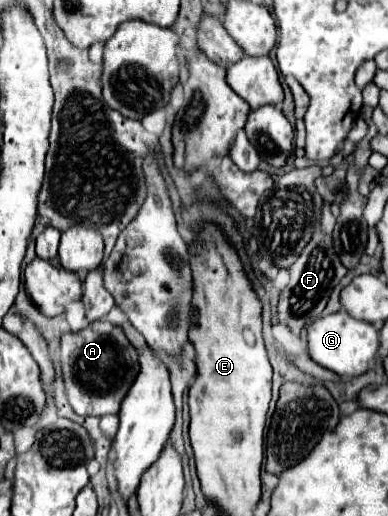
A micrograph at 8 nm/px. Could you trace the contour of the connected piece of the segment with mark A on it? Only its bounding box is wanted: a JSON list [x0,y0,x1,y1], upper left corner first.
[61,319,139,415]

